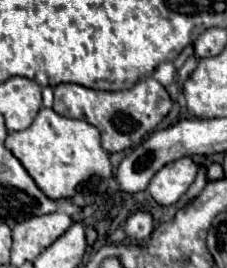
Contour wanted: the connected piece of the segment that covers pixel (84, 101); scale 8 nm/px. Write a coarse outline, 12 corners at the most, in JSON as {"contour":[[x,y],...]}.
{"contour":[[154,77],[132,89],[54,87],[54,111],[82,117],[108,153],[138,145],[172,99]]}

